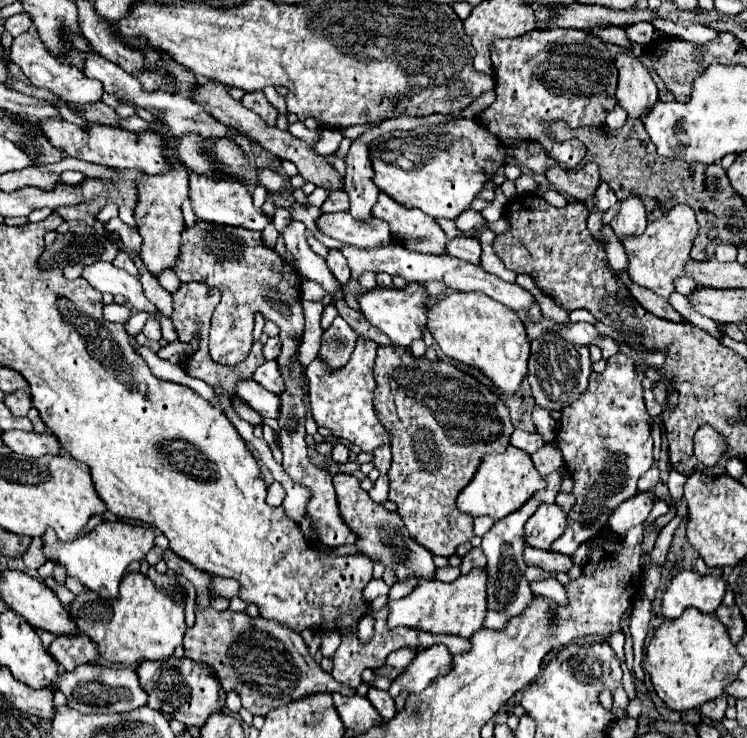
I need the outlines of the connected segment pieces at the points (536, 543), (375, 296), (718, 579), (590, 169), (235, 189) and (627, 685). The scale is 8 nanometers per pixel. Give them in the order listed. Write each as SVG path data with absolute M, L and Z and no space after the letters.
M540 504L526 522L526 542L534 548L548 550L550 544L562 536L566 528L566 514L556 504Z
M410 282L404 288L380 288L380 290L368 290L364 296L360 296L360 310L362 314L380 328L396 346L412 346L414 340L424 338L424 330L428 326L428 292L424 284Z
M710 568L700 576L696 570L684 570L676 574L664 592L662 614L666 618L678 618L686 608L698 608L704 614L714 614L726 594L726 582L720 568Z
M586 162L578 170L562 170L558 166L550 168L550 172L544 172L548 182L562 194L568 194L576 200L590 200L600 184L598 166L594 162Z
M190 174L190 204L198 220L210 220L212 224L226 224L262 232L264 226L270 222L262 210L254 208L252 196L248 194L244 184L238 184L238 180L222 180L222 178Z
M625 659L621 661L620 665L623 671L622 683L624 689L627 692L629 699L632 700L636 697L636 692L637 692L633 676L627 667Z

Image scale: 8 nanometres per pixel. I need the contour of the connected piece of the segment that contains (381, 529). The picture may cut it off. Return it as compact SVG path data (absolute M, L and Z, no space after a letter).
M334 474L332 478L336 498L338 498L338 510L342 520L348 524L348 528L358 536L354 542L356 548L370 556L374 564L382 564L384 568L392 570L398 580L418 578L418 580L432 580L436 576L436 566L432 562L434 554L422 548L422 544L416 544L416 540L406 532L406 526L402 524L402 518L398 512L388 512L384 506L374 502L368 492L360 486L360 480L352 474Z

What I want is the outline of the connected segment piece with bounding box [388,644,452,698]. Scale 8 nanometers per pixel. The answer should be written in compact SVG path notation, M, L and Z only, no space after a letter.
M438 644L426 650L420 650L416 658L406 666L406 670L392 682L390 694L396 698L402 690L408 692L422 692L436 676L446 674L452 666L452 656L446 646Z

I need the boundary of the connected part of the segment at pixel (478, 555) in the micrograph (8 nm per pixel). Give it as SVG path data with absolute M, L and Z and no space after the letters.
M480 546L472 548L472 550L462 558L460 572L462 572L462 574L468 574L472 568L486 568L486 556L484 556L484 552L482 552Z

